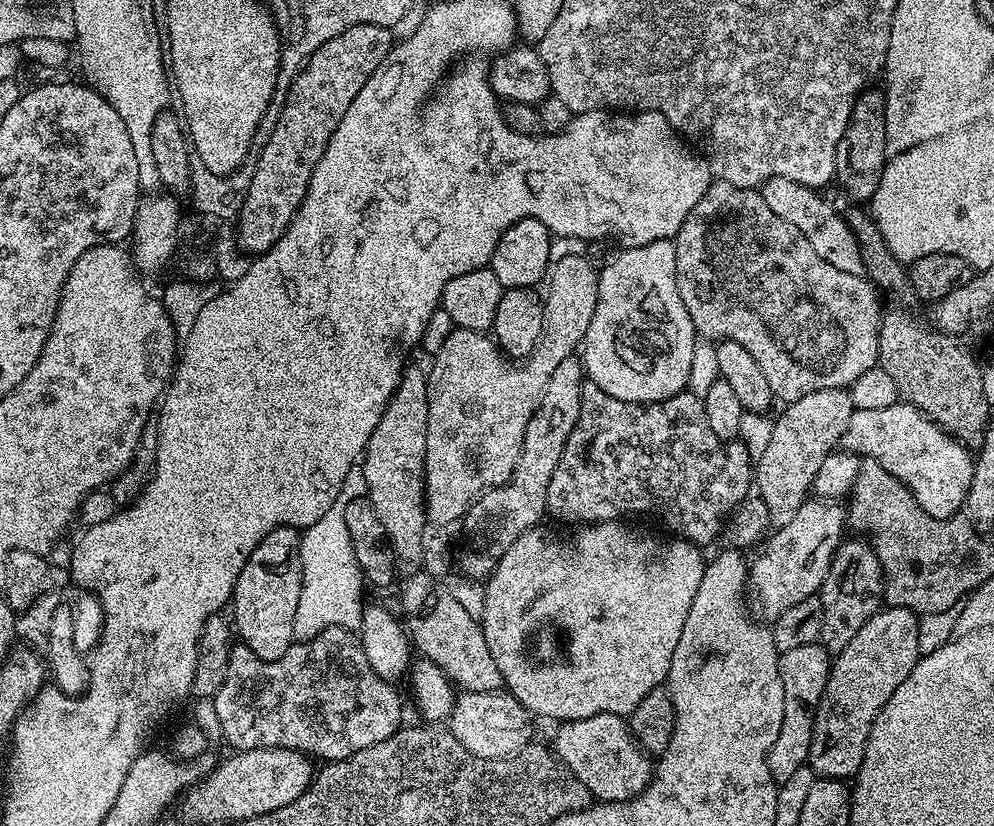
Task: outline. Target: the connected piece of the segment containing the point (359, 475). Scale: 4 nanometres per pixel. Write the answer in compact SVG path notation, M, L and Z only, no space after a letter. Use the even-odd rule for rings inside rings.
M363 467L352 468L350 474L346 474L346 482L342 482L342 490L334 506L330 506L330 510L326 510L326 514L322 514L314 526L303 529L300 537L302 594L298 598L298 611L294 613L297 641L313 640L327 628L359 629L366 607L366 581L354 558L354 546L350 542L350 530L346 530L344 511L349 502L354 502L354 498L365 495L367 491Z

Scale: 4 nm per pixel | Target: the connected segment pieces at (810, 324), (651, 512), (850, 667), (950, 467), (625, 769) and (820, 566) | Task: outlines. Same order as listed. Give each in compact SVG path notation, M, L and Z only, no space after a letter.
M716 180L708 187L706 194L702 194L702 198L698 198L698 206L694 206L694 210L690 210L690 214L686 214L686 222L682 222L682 226L676 232L674 243L676 245L676 281L678 282L678 294L682 294L682 302L690 314L690 322L694 322L697 337L711 342L719 342L721 340L738 342L738 346L743 346L750 354L750 358L754 358L754 362L758 362L758 367L762 369L762 374L766 374L766 382L770 382L770 390L777 401L791 402L798 398L806 398L806 394L814 394L814 390L830 390L831 388L847 389L858 377L862 374L866 374L866 370L877 367L880 359L880 318L882 315L880 299L882 299L882 296L876 285L864 276L846 274L846 270L837 270L835 266L830 266L830 262L826 262L823 258L818 258L818 253L814 251L814 246L810 246L810 242L806 242L802 230L798 230L798 226L790 226L790 222L786 222L786 218L778 218L778 214L774 214L774 210L770 210L770 206L766 206L766 202L760 197L760 193L757 189L739 188L725 180Z
M585 379L582 386L582 398L578 410L578 420L574 422L574 430L570 430L570 438L566 438L566 446L562 450L562 458L558 458L558 466L554 475L550 477L550 486L546 490L546 509L549 517L556 520L565 520L571 526L587 526L601 524L607 520L620 520L628 518L631 512L645 512L648 516L657 516L666 527L669 528L673 537L686 540L697 546L705 546L720 532L720 523L724 515L735 513L737 508L749 499L750 489L754 484L754 462L749 458L746 446L739 439L729 440L727 443L720 440L710 428L706 420L706 410L703 409L704 401L689 390L679 392L677 396L671 396L665 400L659 400L653 404L635 404L614 398L606 394L593 380Z
M884 606L864 623L850 642L846 642L843 650L835 653L826 690L822 690L822 698L814 706L816 716L807 767L817 777L843 781L855 777L862 766L876 715L890 702L890 694L910 678L910 670L920 661L919 625L920 616L908 608Z
M898 402L883 410L855 409L844 431L842 448L861 458L874 458L878 466L890 470L912 491L930 518L945 520L963 509L972 481L973 453L912 404Z
M594 714L594 718L569 720L556 732L556 757L586 786L597 801L613 804L632 800L652 781L653 761L636 742L625 717L614 714Z
M832 498L805 500L791 522L786 522L786 526L773 531L773 536L765 542L764 549L757 554L756 561L751 561L748 569L747 591L750 593L750 600L755 611L757 608L758 611L764 612L765 621L776 621L782 614L782 610L790 610L790 606L795 606L796 603L819 593L822 582L830 570L830 562L842 543L842 537L845 535L843 532L846 532L846 508L843 503Z

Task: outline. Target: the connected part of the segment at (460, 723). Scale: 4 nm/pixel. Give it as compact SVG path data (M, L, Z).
M507 690L498 692L461 691L452 703L450 731L452 737L470 754L487 760L507 760L525 748L533 739L533 717Z

